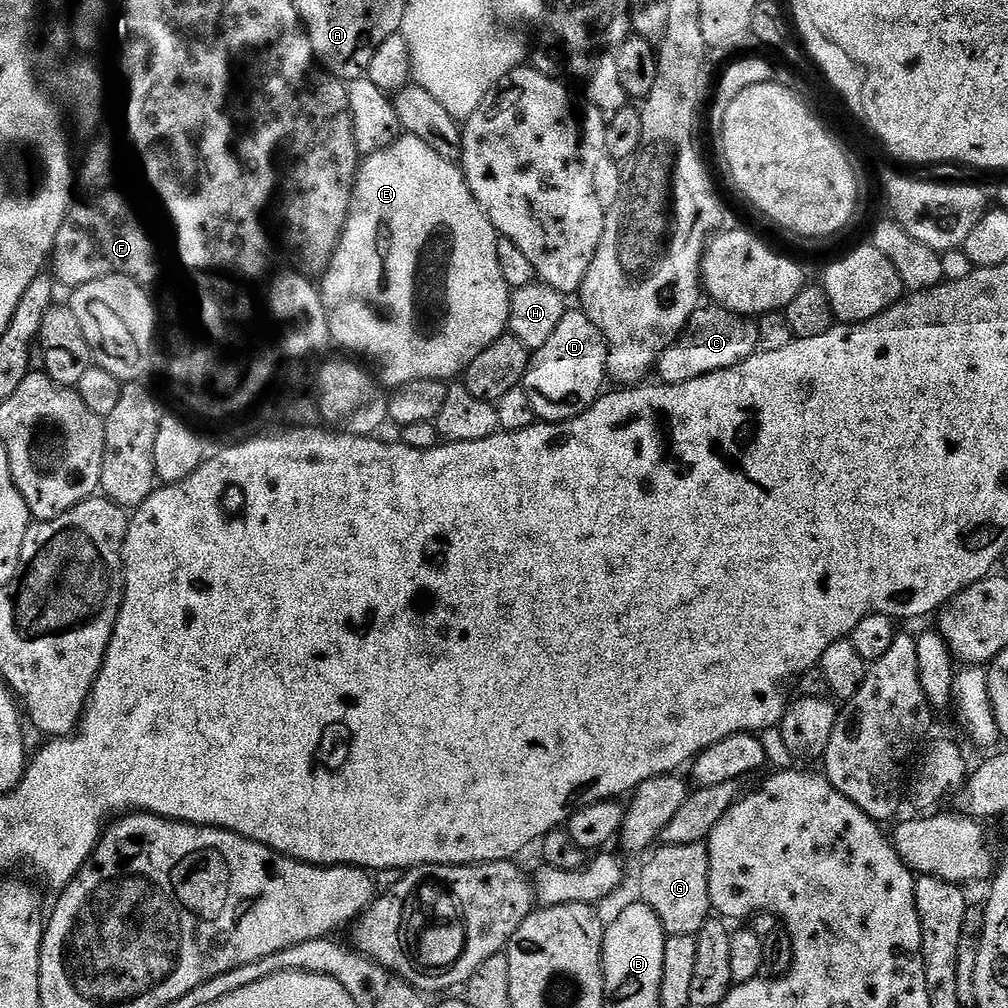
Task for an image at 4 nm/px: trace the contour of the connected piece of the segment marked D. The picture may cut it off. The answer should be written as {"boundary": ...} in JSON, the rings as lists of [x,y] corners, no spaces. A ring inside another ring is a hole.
{"boundary":[[[583,310],[565,311],[562,322],[550,334],[546,346],[535,349],[528,361],[522,387],[534,406],[537,417],[544,422],[563,422],[582,415],[599,400],[606,388],[607,348],[598,326],[590,322]]]}

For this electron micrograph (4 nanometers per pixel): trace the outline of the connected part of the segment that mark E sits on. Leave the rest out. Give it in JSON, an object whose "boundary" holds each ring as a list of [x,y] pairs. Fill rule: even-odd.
{"boundary":[[[402,134],[394,143],[386,146],[386,150],[378,150],[363,157],[360,169],[356,172],[352,201],[344,229],[340,232],[336,248],[328,260],[328,267],[324,269],[318,280],[322,306],[326,310],[326,322],[330,326],[331,343],[345,348],[348,351],[345,353],[369,365],[376,364],[378,379],[388,390],[395,390],[401,388],[403,384],[419,380],[455,381],[467,370],[470,362],[474,362],[474,358],[478,358],[478,354],[486,350],[486,346],[490,346],[499,336],[508,332],[510,289],[506,278],[502,278],[502,270],[498,267],[497,239],[497,230],[474,198],[463,171],[453,161],[442,158],[432,147],[426,146],[426,142]]]}

